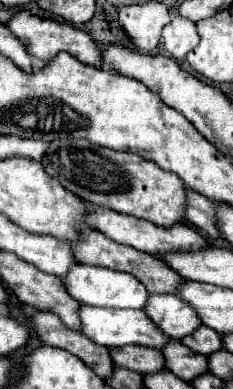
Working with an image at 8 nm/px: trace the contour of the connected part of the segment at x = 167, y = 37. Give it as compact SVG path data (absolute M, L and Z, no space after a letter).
M173 17L173 21L163 29L161 45L173 59L185 59L195 43L199 43L199 33L195 31L195 23L191 23L189 19Z

